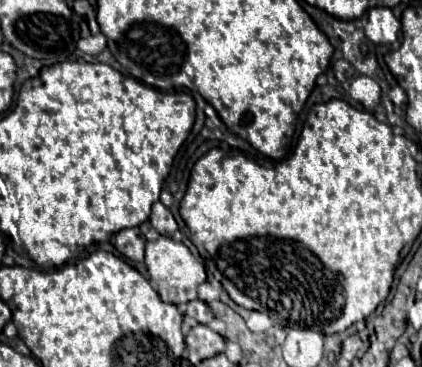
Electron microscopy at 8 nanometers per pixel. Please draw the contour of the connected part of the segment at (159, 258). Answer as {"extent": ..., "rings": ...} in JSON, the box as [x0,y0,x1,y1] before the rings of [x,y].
{"extent":[146,236,206,304],"rings":[[[158,236],[156,240],[150,240],[146,244],[146,268],[158,296],[170,304],[196,300],[196,290],[206,280],[206,270],[202,262],[198,262],[182,242],[174,242],[168,236]]]}

